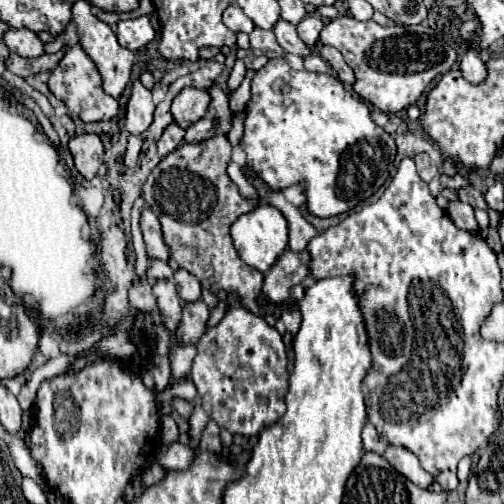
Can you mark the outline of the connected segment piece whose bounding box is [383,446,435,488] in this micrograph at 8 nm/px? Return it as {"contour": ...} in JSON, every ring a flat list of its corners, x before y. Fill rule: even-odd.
{"contour":[[389,446,385,450,385,460,399,472,403,474,405,478,409,478,413,484,421,486,421,488,427,488,433,480,433,476,421,468,417,456,413,452,409,452,407,448,401,448,401,446]]}

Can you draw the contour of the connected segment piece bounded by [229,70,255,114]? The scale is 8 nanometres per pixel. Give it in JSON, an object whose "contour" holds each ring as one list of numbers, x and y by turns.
{"contour":[[249,70,247,76,245,76,245,80,243,80,243,84,229,96,229,108,233,110,233,114,239,114,239,112,245,110,245,106,247,106,247,102,249,102,249,98,251,98,249,82,251,82,253,74,255,74,255,70]]}

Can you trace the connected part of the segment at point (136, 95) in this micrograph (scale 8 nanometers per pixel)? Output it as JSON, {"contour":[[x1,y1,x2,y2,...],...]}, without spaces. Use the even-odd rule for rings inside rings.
{"contour":[[137,80,133,82,131,98,127,102,127,116,125,116,125,130,131,134,141,134,153,122,155,104,151,100,151,92]]}

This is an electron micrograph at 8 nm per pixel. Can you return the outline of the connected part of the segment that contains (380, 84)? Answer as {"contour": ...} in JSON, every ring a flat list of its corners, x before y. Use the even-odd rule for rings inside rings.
{"contour":[[337,16,331,22,327,22,323,26,323,30,319,32,319,44,329,44,335,46,345,62,353,68,357,82,353,84,353,90,367,102,373,104,373,108,391,114,391,112,399,112,405,110,407,106,415,104,417,98,427,90,427,86,441,74,445,74,447,70,453,68,455,60,457,60,457,52,449,42,443,42,441,38,435,36,435,32,427,26,427,24,419,24,413,28,405,28,399,24,393,26,379,26,373,20,367,22,359,22,353,16]]}

